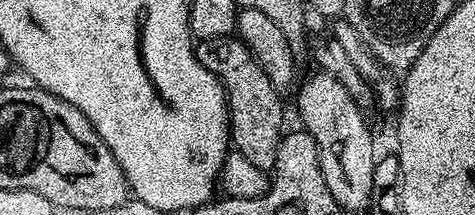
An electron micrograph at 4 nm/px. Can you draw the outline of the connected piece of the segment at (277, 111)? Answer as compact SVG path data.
M239 36L199 40L195 43L198 64L210 72L224 86L224 95L228 98L228 120L230 123L230 142L235 153L246 156L254 168L265 172L276 165L276 153L280 139L285 133L284 106L282 95L274 92L274 84L262 72L262 64L252 50Z

